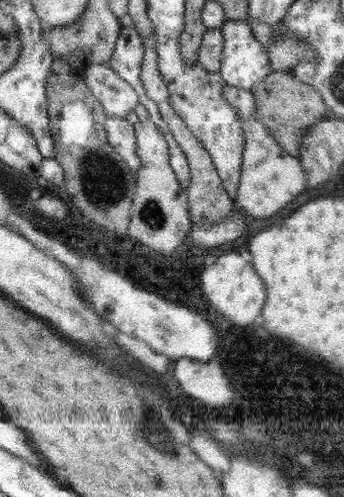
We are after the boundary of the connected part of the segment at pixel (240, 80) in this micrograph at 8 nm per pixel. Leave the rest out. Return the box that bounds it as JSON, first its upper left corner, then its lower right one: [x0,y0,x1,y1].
[218,19,272,90]

